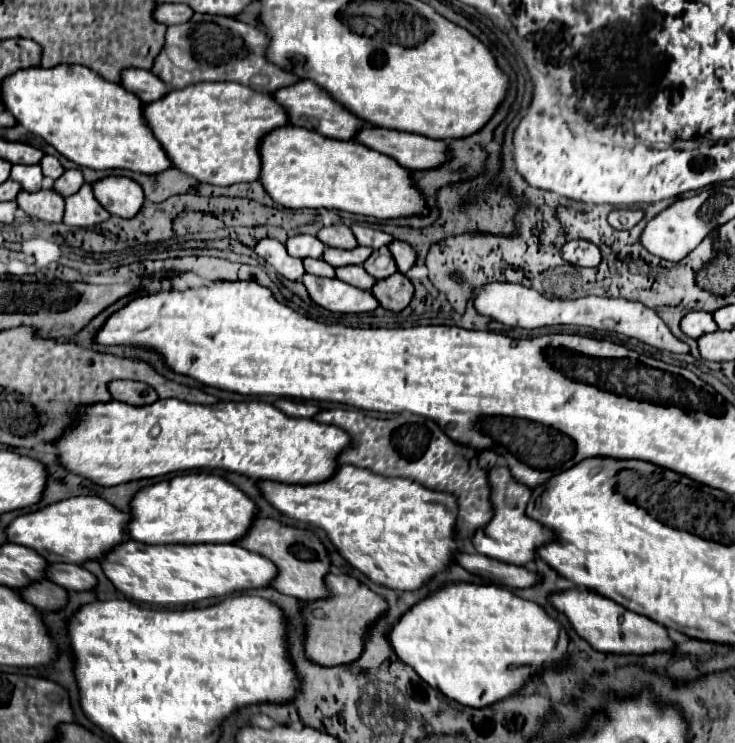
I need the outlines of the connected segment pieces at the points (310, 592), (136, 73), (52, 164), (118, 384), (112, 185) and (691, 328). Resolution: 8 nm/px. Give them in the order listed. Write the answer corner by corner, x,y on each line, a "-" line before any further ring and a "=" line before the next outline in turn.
260,518
254,522
250,532
238,544
270,558
278,566
280,572
272,582
272,586
278,592
294,596
298,600
320,600
328,596
324,576
330,572
330,556
326,546
320,542
320,538
312,530
304,532
304,528
286,526
280,520
=
124,70
122,86
134,92
144,104
168,94
168,86
164,86
164,82
160,82
160,78
156,78
150,70
=
44,156
44,158
40,160
40,166
42,166
44,176
48,176
48,178
52,178
52,180
58,180
58,178
64,174
62,164
60,164
54,156
=
114,380
110,382
110,394
114,400
132,404
132,406
146,406
158,400
158,394
152,386
134,382
134,380
=
108,176
94,186
96,200
114,216
134,218
144,202
144,192
140,184
126,176
=
688,312
684,318
682,318
682,332
690,338
700,338
708,332
716,332
718,326
712,318
710,312

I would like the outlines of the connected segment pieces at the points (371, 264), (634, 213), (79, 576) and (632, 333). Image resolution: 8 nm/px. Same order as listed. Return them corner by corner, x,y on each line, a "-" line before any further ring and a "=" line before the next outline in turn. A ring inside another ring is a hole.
380,248
380,250
374,250
372,252
372,258
368,258
364,264
364,270
370,274
370,276
374,276
376,280
382,280
382,278
388,278
390,274
394,274
394,272
398,272
398,268
396,268
396,262
394,262
394,256
388,252
388,248
-
386,256
388,258
388,262
380,262
382,258
=
620,208
610,212
608,222
616,230
628,230
628,228
634,228
642,218
644,218
644,210
640,208
=
50,564
48,580
56,582
68,590
74,590
74,592
92,590
98,584
96,576
78,564
=
486,284
480,290
474,292
474,306
480,314
490,316
506,326
520,326
520,328
542,328
542,326
554,326
554,324
574,324
574,326
590,326
594,330
618,332
630,338
638,338
648,346
654,346
658,350
668,352
690,352
690,346
682,340
678,340
670,328
664,324
664,320
652,310
646,308
642,302
630,302
630,300
616,300
616,298
598,298
598,296
586,296
578,300
548,300
542,294
538,294
532,288
524,288
520,284

